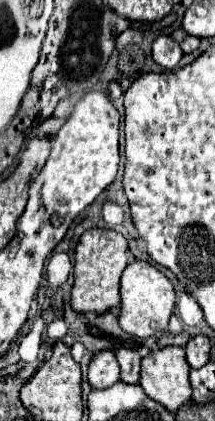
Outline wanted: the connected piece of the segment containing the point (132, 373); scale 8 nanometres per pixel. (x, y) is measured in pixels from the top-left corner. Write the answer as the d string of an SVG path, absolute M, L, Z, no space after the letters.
M117 349L115 351L119 367L121 367L121 381L125 383L139 383L139 365L141 365L141 357L135 349Z

